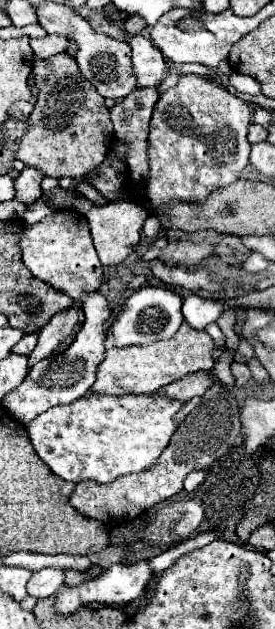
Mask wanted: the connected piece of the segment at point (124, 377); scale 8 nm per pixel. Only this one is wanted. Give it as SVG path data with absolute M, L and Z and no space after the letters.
M187 323L181 325L177 335L173 339L155 341L147 347L123 347L123 349L109 349L105 353L103 363L97 367L97 379L95 387L91 387L91 393L95 395L151 395L159 387L169 385L189 373L195 371L211 371L215 361L211 357L213 351L213 339L205 331L195 331Z

